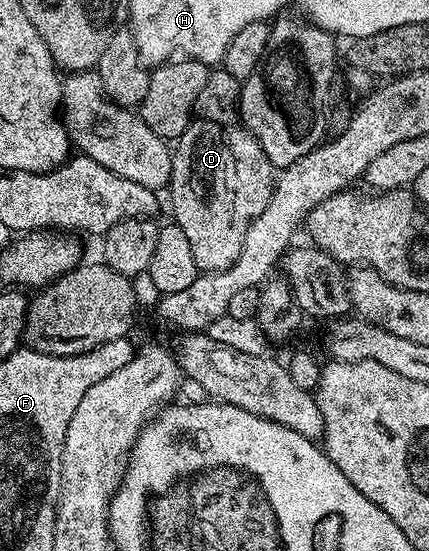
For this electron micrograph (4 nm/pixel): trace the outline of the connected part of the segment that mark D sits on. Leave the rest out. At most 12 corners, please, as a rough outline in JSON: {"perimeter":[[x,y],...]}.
{"perimeter":[[196,118],[171,157],[200,272],[241,257],[276,168],[242,125]]}

